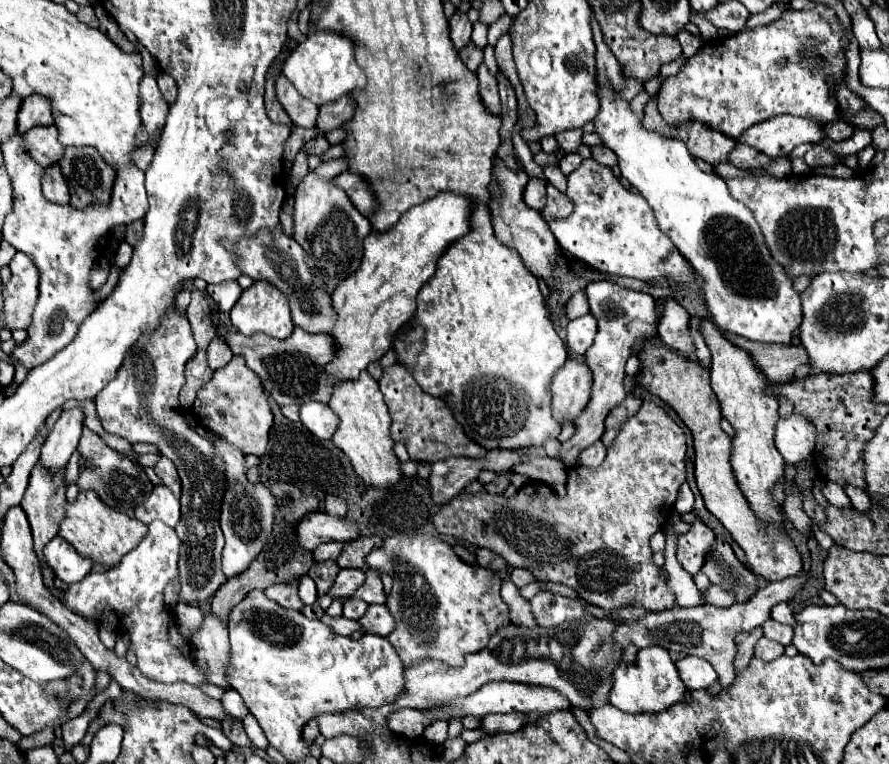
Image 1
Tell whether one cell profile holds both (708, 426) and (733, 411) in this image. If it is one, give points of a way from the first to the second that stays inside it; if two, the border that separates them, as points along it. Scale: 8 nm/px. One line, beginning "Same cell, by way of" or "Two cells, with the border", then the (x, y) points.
Two cells, with the border (709, 370), (711, 388), (713, 389), (713, 392), (715, 393), (717, 400), (719, 401), (721, 412), (724, 416), (724, 419)

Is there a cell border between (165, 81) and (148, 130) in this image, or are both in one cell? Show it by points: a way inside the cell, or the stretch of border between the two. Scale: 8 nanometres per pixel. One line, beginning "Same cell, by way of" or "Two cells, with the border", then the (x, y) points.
Two cells, with the border (155, 75), (161, 94), (170, 105)

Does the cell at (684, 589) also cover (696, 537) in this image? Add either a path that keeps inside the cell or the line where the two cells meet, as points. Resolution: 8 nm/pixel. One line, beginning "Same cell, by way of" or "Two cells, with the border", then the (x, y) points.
Two cells, with the border (678, 536), (676, 557), (678, 558), (678, 561), (682, 564), (682, 567), (685, 568), (687, 572), (690, 572), (693, 575)

